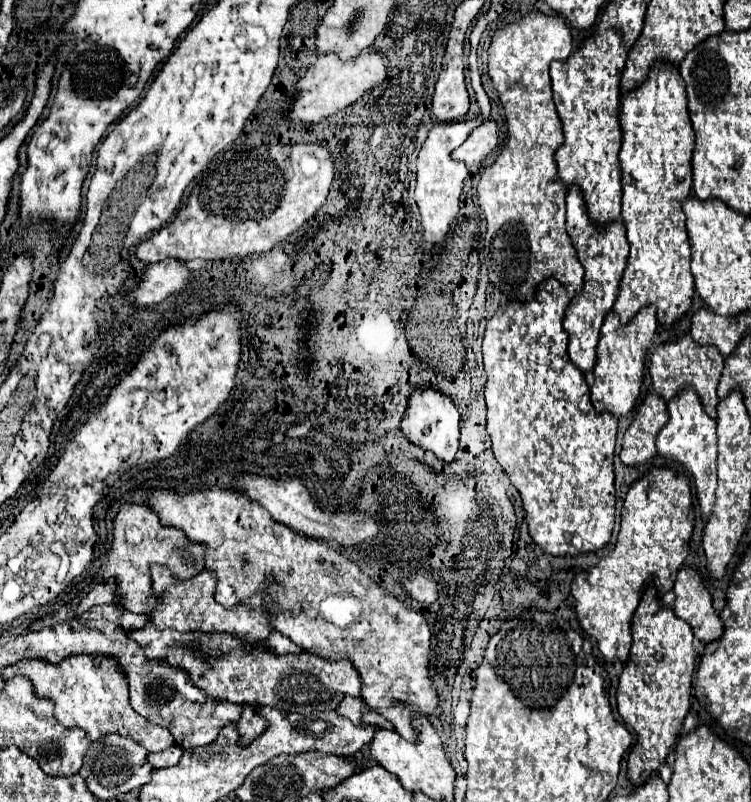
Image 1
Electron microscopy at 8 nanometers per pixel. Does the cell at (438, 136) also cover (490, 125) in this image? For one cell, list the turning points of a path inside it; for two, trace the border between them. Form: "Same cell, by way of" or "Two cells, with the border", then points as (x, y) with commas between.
Two cells, with the border (471, 169), (463, 162), (454, 160), (451, 155), (458, 146), (461, 146), (468, 139), (474, 128), (485, 122), (485, 119)

